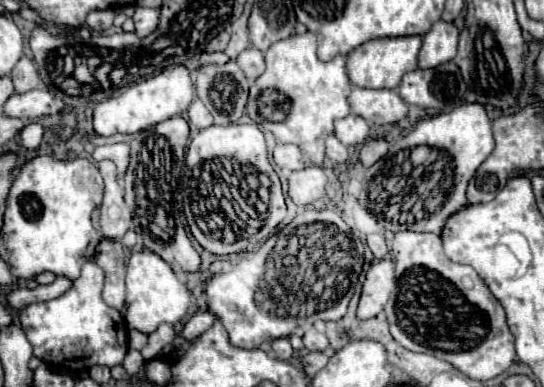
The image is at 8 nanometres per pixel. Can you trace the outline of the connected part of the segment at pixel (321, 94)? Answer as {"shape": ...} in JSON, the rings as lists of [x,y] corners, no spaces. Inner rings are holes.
{"shape":[[[312,33],[292,35],[288,39],[276,41],[266,51],[264,59],[266,59],[266,69],[250,87],[248,101],[250,103],[256,101],[260,91],[264,89],[276,89],[290,99],[290,111],[286,119],[280,123],[266,123],[260,117],[254,117],[254,119],[260,121],[260,125],[266,127],[270,133],[274,133],[278,141],[298,145],[300,151],[314,165],[320,167],[324,161],[324,139],[332,133],[334,121],[350,113],[350,105],[346,97],[352,89],[352,83],[348,81],[348,75],[346,75],[346,59],[338,55],[332,61],[320,61],[316,57],[316,37]]]}

